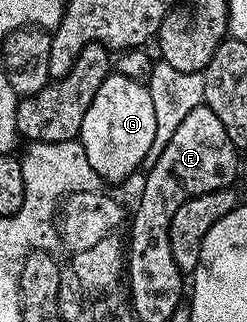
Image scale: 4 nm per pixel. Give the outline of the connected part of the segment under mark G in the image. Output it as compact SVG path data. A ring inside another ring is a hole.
M112 72L102 82L97 95L93 98L93 103L85 112L78 140L85 150L93 171L99 174L104 183L109 184L109 182L121 182L127 179L138 167L144 165L144 160L153 145L156 130L155 109L148 85L144 81L132 78L128 73Z

